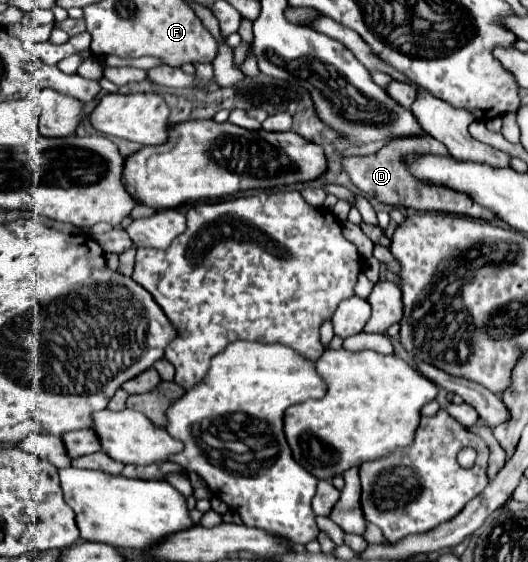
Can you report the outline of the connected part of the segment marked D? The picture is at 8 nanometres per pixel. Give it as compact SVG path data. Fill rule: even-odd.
M418 135L418 137L400 137L390 141L388 145L384 145L376 155L366 155L366 157L344 157L344 169L350 175L352 183L366 195L376 197L380 203L386 205L394 205L394 207L410 207L414 211L426 213L426 211L442 211L442 213L456 213L456 215L466 215L466 217L474 217L474 219L496 219L494 213L486 207L476 205L470 197L454 193L450 189L444 187L428 187L428 185L420 185L418 181L414 181L414 177L406 171L406 165L402 165L402 157L406 157L408 153L444 153L448 155L448 149L428 137L428 135Z

